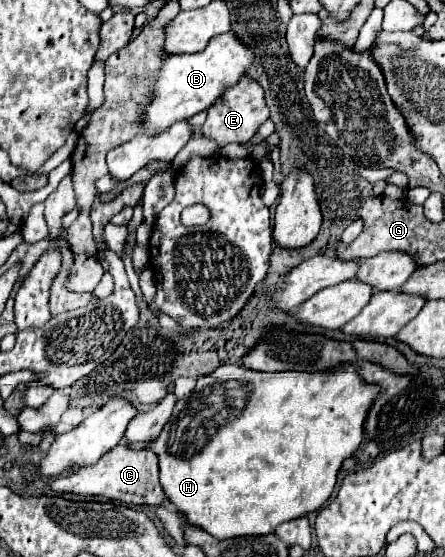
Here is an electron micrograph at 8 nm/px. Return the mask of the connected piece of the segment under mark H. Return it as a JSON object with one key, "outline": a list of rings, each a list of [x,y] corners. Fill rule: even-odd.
{"outline":[[[340,363],[338,367],[330,371],[278,371],[278,373],[264,373],[264,371],[252,371],[240,365],[222,365],[216,371],[204,375],[198,379],[194,391],[188,397],[182,397],[176,401],[176,407],[172,411],[172,417],[164,425],[160,437],[152,445],[152,449],[158,453],[160,459],[160,485],[168,499],[178,507],[178,511],[192,523],[214,535],[216,539],[228,539],[228,537],[240,537],[240,535],[268,535],[272,533],[280,523],[292,521],[300,515],[306,515],[310,511],[318,511],[328,497],[334,491],[336,475],[344,459],[352,457],[354,451],[364,441],[364,423],[368,417],[370,407],[374,405],[376,397],[380,393],[378,385],[370,385],[360,377],[360,369],[356,363]]]}

